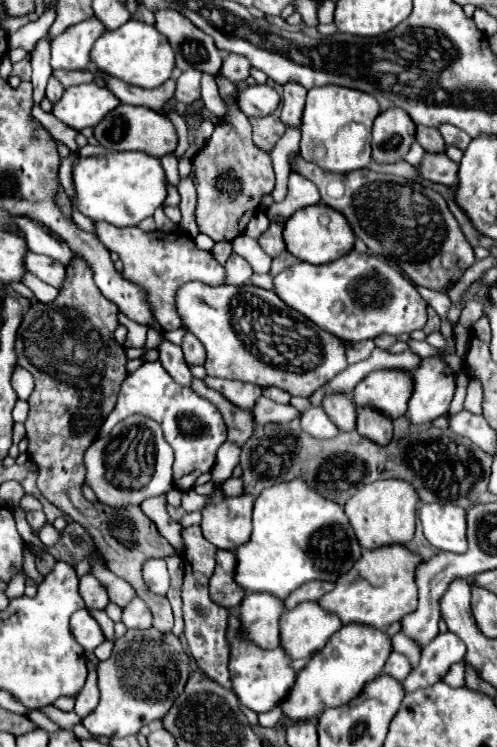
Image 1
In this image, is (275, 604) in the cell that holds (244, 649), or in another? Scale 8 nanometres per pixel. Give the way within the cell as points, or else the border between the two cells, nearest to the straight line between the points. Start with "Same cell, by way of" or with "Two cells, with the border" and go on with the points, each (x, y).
Two cells, with the border (238, 610), (240, 622), (243, 624), (243, 637), (247, 637), (248, 640), (265, 649), (281, 647)

